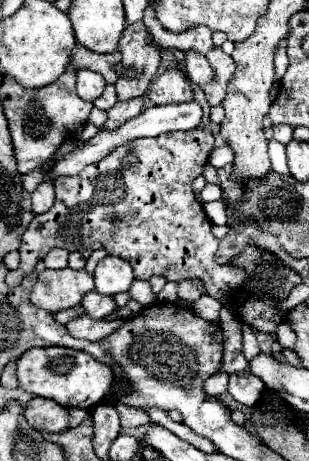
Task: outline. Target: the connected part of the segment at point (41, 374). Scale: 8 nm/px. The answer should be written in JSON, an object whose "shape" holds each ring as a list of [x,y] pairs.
{"shape":[[[60,346],[32,348],[24,352],[16,360],[16,370],[18,370],[18,384],[22,390],[34,396],[56,400],[58,404],[70,408],[92,408],[96,400],[104,400],[110,392],[110,384],[114,378],[112,372],[108,372],[108,368],[96,364],[96,360],[92,360],[92,356],[88,356],[86,352]]]}

